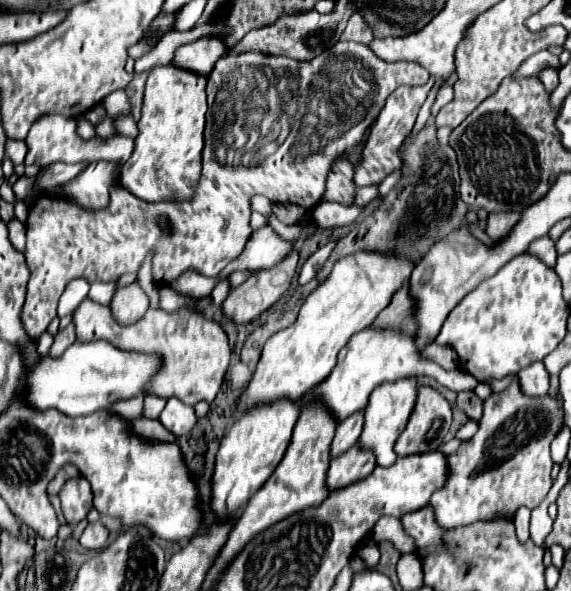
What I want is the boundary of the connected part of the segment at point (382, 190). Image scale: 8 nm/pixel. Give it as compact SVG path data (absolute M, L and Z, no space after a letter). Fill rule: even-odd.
M395 170L389 174L379 185L379 193L377 198L383 198L386 194L391 192L392 188L396 185L397 182L402 178L402 170Z

